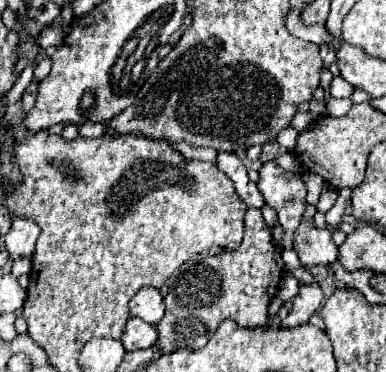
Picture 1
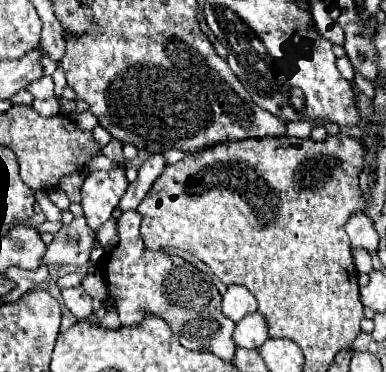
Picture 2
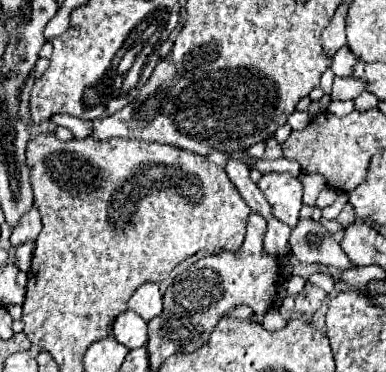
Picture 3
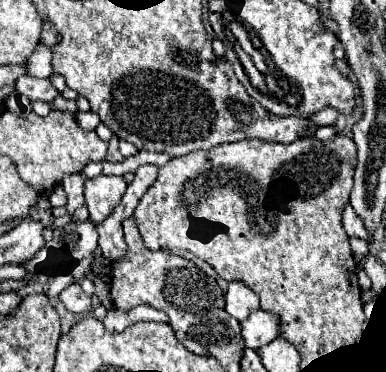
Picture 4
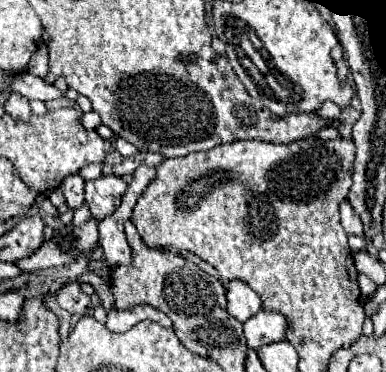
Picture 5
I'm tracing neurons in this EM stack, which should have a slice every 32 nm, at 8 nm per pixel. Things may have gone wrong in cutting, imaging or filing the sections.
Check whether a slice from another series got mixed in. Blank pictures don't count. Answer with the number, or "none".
none

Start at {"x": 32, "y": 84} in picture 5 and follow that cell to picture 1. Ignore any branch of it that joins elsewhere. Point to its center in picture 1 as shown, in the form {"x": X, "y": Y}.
{"x": 338, "y": 89}

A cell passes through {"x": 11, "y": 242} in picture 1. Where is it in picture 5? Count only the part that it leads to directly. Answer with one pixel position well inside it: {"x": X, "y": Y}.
{"x": 353, "y": 224}

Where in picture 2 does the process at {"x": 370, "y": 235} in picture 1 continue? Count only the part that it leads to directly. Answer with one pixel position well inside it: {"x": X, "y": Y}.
{"x": 22, "y": 247}

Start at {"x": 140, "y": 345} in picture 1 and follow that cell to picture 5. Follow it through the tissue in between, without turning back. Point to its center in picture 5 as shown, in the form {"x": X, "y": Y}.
{"x": 265, "y": 327}

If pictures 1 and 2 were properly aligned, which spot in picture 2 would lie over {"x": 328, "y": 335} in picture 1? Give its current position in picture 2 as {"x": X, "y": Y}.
{"x": 57, "y": 335}

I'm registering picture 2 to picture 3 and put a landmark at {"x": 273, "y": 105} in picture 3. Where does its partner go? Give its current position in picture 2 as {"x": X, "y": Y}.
{"x": 112, "y": 105}

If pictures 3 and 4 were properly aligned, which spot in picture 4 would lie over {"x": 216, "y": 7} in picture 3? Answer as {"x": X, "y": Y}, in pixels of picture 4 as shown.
{"x": 169, "y": 7}

